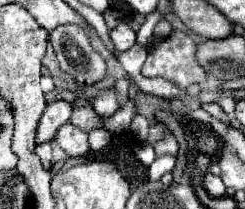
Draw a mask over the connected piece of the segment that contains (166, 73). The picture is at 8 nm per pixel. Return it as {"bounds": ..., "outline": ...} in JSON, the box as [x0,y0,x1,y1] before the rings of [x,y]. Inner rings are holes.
{"bounds":[142,31,206,89],"outline":[[[172,31],[168,39],[148,51],[142,75],[162,77],[180,89],[206,81],[206,71],[202,71],[202,65],[196,59],[196,43],[182,31]]]}

